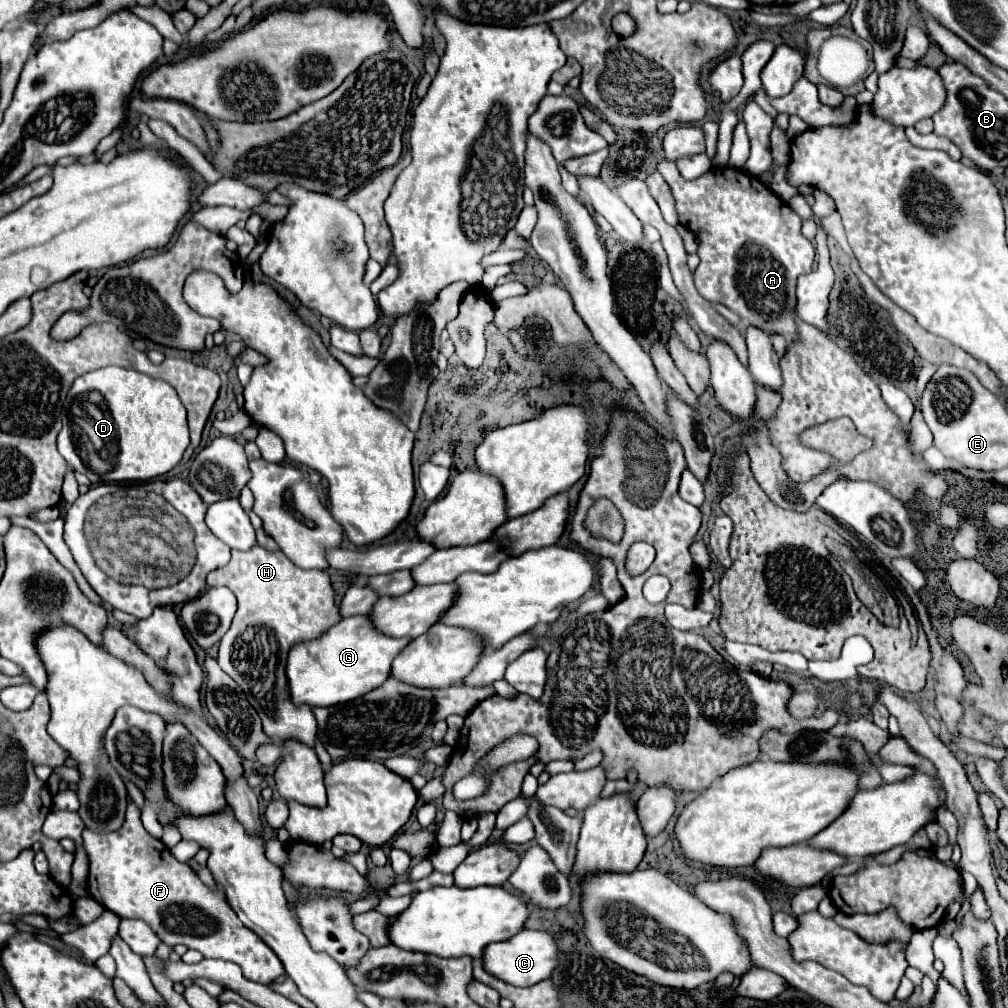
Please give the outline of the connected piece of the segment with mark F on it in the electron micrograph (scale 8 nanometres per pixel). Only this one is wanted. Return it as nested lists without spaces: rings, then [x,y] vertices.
[[[129,802],[125,822],[115,832],[95,832],[95,830],[83,830],[85,850],[89,854],[89,876],[87,876],[87,890],[91,898],[95,898],[103,908],[115,912],[121,918],[143,918],[159,938],[169,944],[185,944],[187,948],[199,950],[205,958],[223,958],[231,960],[241,966],[243,976],[247,980],[255,982],[271,982],[279,978],[285,970],[277,954],[247,926],[243,926],[237,918],[237,914],[231,910],[231,906],[225,900],[223,888],[217,884],[215,890],[205,886],[199,876],[187,866],[175,860],[175,856],[163,846],[161,840],[155,840],[149,836],[141,824],[141,810],[135,806],[135,802]]]

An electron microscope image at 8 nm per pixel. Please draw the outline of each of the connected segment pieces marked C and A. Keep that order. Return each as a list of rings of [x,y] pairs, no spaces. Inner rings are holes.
[[[523,928],[515,938],[507,942],[497,942],[487,946],[483,954],[483,964],[489,974],[495,974],[499,980],[513,984],[513,986],[533,986],[541,980],[551,978],[553,970],[559,966],[559,946],[553,934],[545,930],[529,930]]]
[[[669,160],[659,162],[657,170],[663,174],[673,190],[679,222],[697,236],[697,254],[701,262],[695,270],[695,286],[699,294],[711,304],[727,306],[749,326],[755,326],[767,334],[781,334],[791,342],[799,340],[795,284],[801,274],[811,272],[815,258],[815,248],[811,240],[801,234],[801,218],[785,202],[781,202],[759,178],[741,174],[739,170],[711,168],[707,174],[691,182],[679,178],[679,170],[675,170],[675,164]]]

